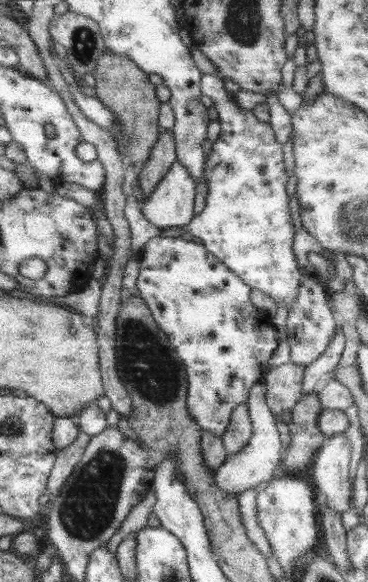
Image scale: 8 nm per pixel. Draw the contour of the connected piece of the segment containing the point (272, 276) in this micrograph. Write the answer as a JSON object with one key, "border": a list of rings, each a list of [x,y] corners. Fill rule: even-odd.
{"border":[[[202,75],[200,93],[213,103],[212,116],[219,123],[219,135],[212,143],[211,152],[205,156],[205,208],[193,216],[190,223],[181,227],[165,228],[161,235],[175,237],[187,232],[197,237],[201,245],[229,268],[250,289],[256,289],[281,304],[287,311],[292,306],[299,284],[305,279],[292,252],[294,229],[289,217],[289,201],[283,170],[282,146],[277,143],[269,123],[258,121],[251,110],[239,108],[235,95],[227,93],[223,82],[214,75]]]}

